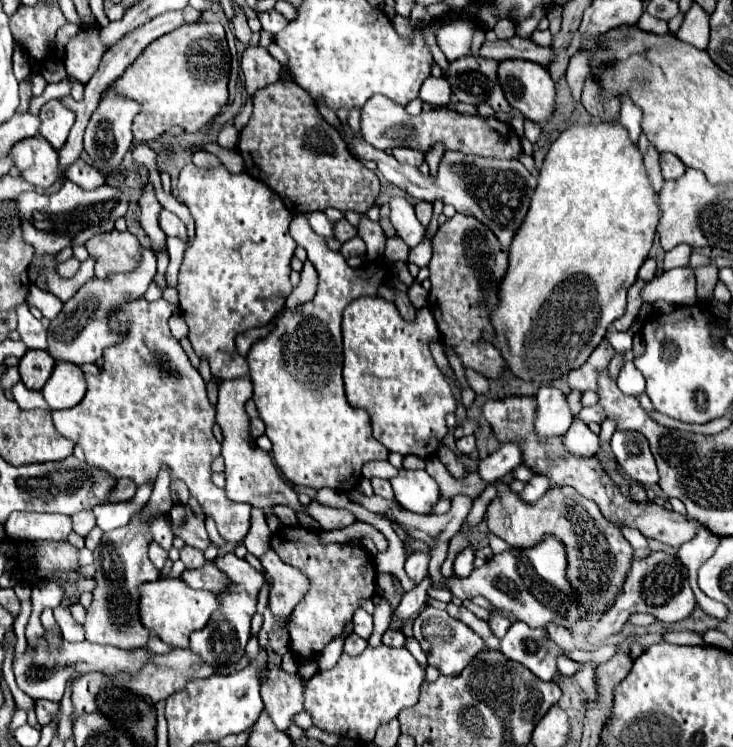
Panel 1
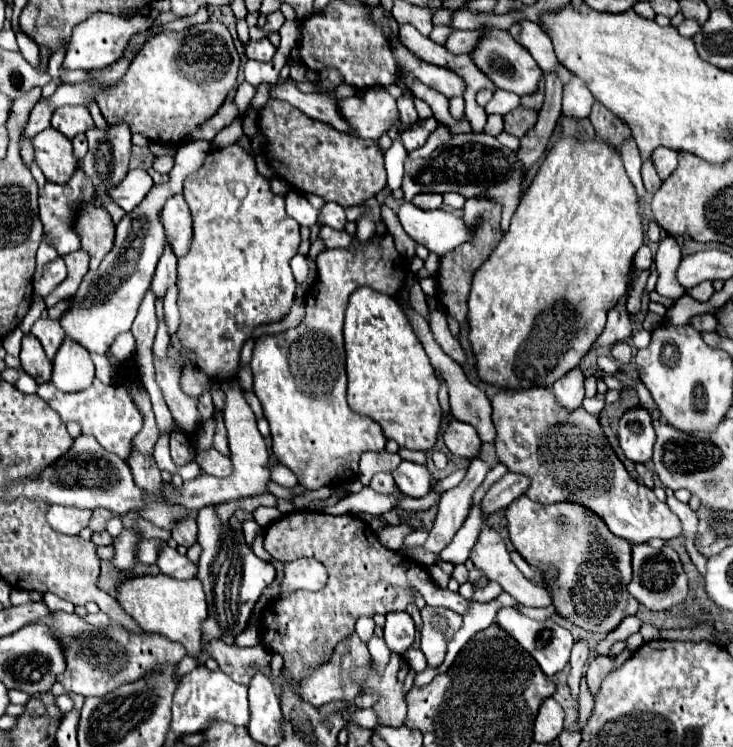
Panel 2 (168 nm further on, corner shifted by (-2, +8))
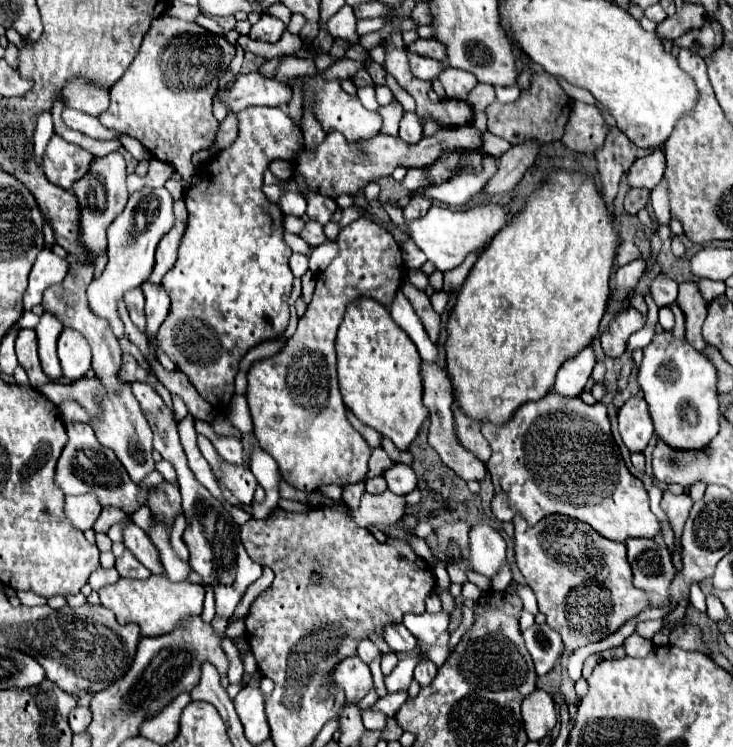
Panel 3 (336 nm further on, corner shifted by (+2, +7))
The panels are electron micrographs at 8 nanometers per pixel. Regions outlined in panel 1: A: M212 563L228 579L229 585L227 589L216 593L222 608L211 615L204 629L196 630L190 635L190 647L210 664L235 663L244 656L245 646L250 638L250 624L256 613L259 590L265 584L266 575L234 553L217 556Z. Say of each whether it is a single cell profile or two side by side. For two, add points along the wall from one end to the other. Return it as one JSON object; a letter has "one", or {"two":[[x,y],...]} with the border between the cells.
{"A":"one"}

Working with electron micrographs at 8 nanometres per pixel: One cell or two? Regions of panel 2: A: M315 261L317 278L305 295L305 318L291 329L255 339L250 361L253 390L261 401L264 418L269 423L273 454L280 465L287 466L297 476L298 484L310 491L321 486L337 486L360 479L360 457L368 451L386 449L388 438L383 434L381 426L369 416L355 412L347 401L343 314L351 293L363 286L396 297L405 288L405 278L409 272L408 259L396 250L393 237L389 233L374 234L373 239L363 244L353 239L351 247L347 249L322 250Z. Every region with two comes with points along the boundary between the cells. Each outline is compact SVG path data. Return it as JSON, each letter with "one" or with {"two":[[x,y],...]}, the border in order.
{"A":"one"}

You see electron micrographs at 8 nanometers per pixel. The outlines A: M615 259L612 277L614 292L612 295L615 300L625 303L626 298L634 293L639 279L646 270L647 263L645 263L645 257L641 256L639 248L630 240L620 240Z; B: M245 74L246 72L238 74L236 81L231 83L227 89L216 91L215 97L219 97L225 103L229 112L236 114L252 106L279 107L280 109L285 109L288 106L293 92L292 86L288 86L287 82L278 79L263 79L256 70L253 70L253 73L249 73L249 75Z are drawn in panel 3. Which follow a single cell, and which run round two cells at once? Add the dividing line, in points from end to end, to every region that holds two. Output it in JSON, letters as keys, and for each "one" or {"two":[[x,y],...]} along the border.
{"A":{"two":[[641,256],[638,259],[615,267]]},"B":"one"}

